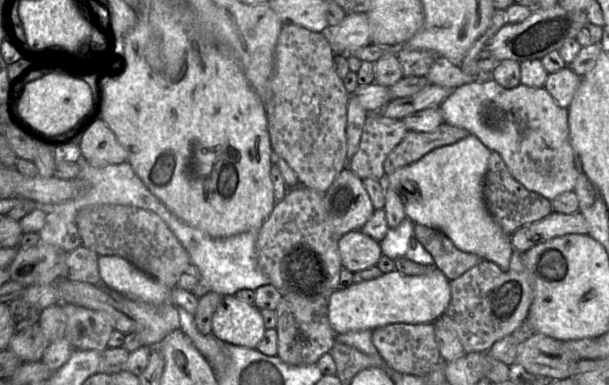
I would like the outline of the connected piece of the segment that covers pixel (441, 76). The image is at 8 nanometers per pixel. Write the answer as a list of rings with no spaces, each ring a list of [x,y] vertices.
[[[438,57],[425,76],[429,83],[455,89],[474,81],[486,81],[492,78],[491,73],[480,73],[479,76],[466,74],[460,65],[453,64],[444,57]]]

